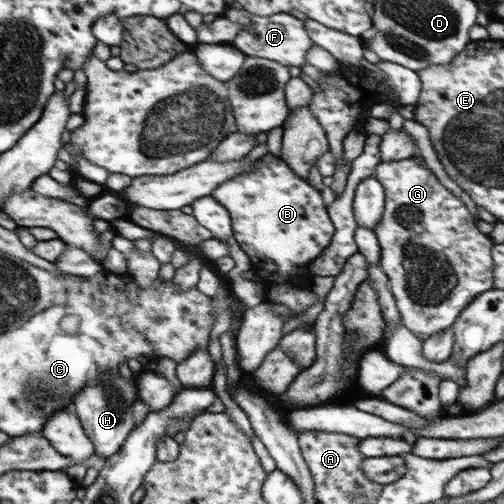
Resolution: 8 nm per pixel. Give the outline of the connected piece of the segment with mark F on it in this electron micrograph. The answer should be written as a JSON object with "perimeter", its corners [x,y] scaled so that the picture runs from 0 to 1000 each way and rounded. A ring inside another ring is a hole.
{"perimeter":[[[454,10],[442,28],[444,34],[484,58],[468,69],[456,87],[476,97],[484,107],[498,113],[532,115],[562,127],[563,131],[603,131],[607,127],[607,105],[619,95],[621,79],[613,75],[603,44],[567,26],[544,28],[536,34],[516,34],[488,26],[484,18],[468,18]]]}

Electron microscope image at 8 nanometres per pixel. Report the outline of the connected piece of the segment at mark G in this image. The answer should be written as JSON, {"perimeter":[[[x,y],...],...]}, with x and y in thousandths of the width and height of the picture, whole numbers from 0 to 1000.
{"perimeter":[[[823,313],[756,323],[742,349],[764,377],[764,415],[742,456],[756,508],[752,528],[770,548],[770,573],[786,595],[796,641],[833,675],[895,651],[917,615],[952,581],[980,567],[978,480],[944,450],[944,435],[921,401],[885,375],[863,347]]]}

